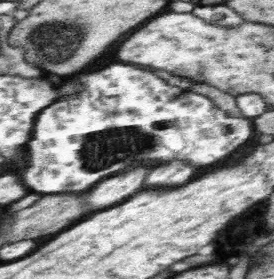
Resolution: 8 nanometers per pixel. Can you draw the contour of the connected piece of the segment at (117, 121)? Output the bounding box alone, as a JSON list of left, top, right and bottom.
[23,64,253,194]

